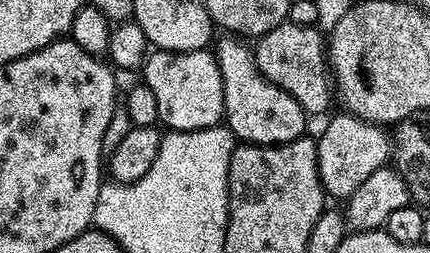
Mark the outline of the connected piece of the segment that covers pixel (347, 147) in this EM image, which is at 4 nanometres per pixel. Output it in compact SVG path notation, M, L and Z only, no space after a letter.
M338 113L323 127L323 132L317 135L315 148L317 149L317 169L319 170L319 180L323 186L324 192L340 201L350 199L352 193L361 189L377 169L388 166L389 160L393 155L393 143L382 126L378 123L367 123L364 119L358 119L356 115L350 113Z

